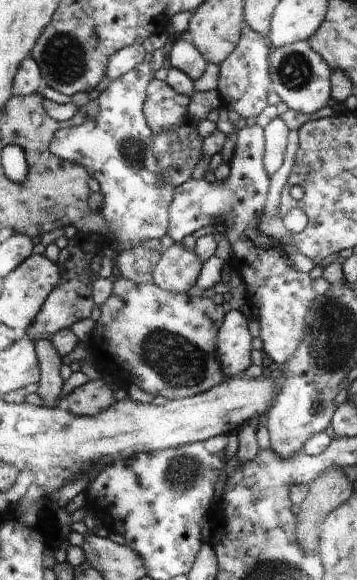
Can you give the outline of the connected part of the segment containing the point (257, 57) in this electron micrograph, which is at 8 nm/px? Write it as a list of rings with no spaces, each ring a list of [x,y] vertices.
[[[249,27],[243,29],[241,43],[233,47],[233,55],[225,59],[225,63],[219,65],[219,79],[217,79],[217,91],[223,101],[223,107],[235,111],[241,117],[255,117],[261,113],[261,109],[267,105],[267,87],[269,87],[271,75],[267,75],[267,47],[259,33],[253,33]]]

